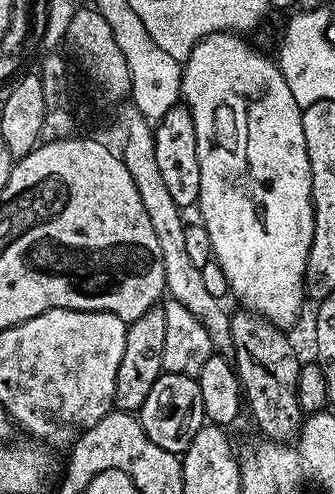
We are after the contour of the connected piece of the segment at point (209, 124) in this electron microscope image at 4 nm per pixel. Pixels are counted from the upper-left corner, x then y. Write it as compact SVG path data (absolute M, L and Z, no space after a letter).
M230 31L228 33L212 33L204 37L199 44L191 51L191 55L184 61L181 70L181 97L184 104L188 105L193 122L195 123L195 139L197 140L197 154L199 155L199 199L195 206L196 212L201 212L199 217L200 224L207 227L207 235L211 235L211 247L213 248L213 255L216 264L221 264L221 273L225 276L225 281L229 284L229 289L243 301L246 308L252 309L254 312L260 313L261 316L268 319L273 325L278 327L290 327L297 321L297 316L301 313L301 304L307 301L307 294L305 291L305 268L307 267L307 255L310 251L311 239L313 238L313 192L311 191L311 159L307 159L307 139L303 139L303 119L301 118L302 109L299 103L295 103L295 98L291 95L291 87L287 87L287 79L283 79L283 71L280 64L276 60L273 61L269 57L264 57L257 49L252 49L247 42L244 41L244 36L238 35L236 32Z

